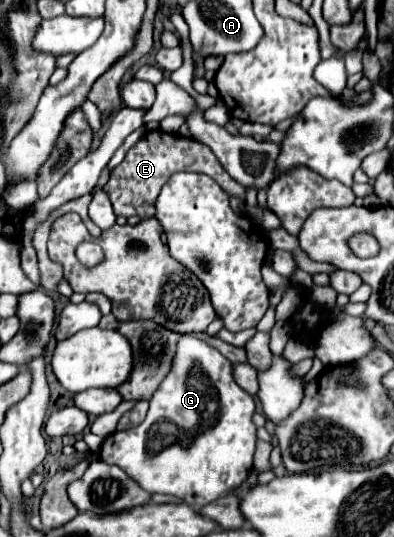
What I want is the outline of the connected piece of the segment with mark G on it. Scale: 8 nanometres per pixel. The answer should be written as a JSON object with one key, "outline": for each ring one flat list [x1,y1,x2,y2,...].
{"outline":[[184,333,178,339,172,369,150,399,146,419,132,429,108,435,100,447,98,459,124,469,124,473,148,493,172,495,194,509,202,509,218,497,234,493,250,475,256,445,256,425,252,423,254,411,256,405,252,395,248,395,232,377,232,363,204,339]]}

